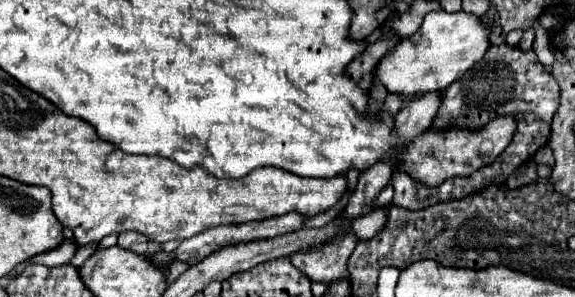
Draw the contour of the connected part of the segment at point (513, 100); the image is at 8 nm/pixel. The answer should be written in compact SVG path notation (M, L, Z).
M507 44L489 46L481 62L477 62L463 78L453 82L445 92L441 92L441 104L439 104L439 110L437 110L437 116L431 128L433 130L461 128L461 130L477 132L485 128L497 116L511 116L517 122L517 130L515 130L511 144L495 158L493 164L479 168L467 178L461 178L461 176L449 178L435 188L423 186L421 182L411 178L399 164L399 168L393 170L393 178L391 178L391 184L395 188L393 204L407 208L407 210L419 210L419 208L433 206L435 202L445 202L451 198L467 196L471 192L481 190L483 186L505 184L507 178L519 166L529 162L531 156L535 156L535 152L547 144L549 126L551 126L551 120L557 108L559 108L559 86L555 78L545 70L545 66L539 62L533 50L511 48Z

